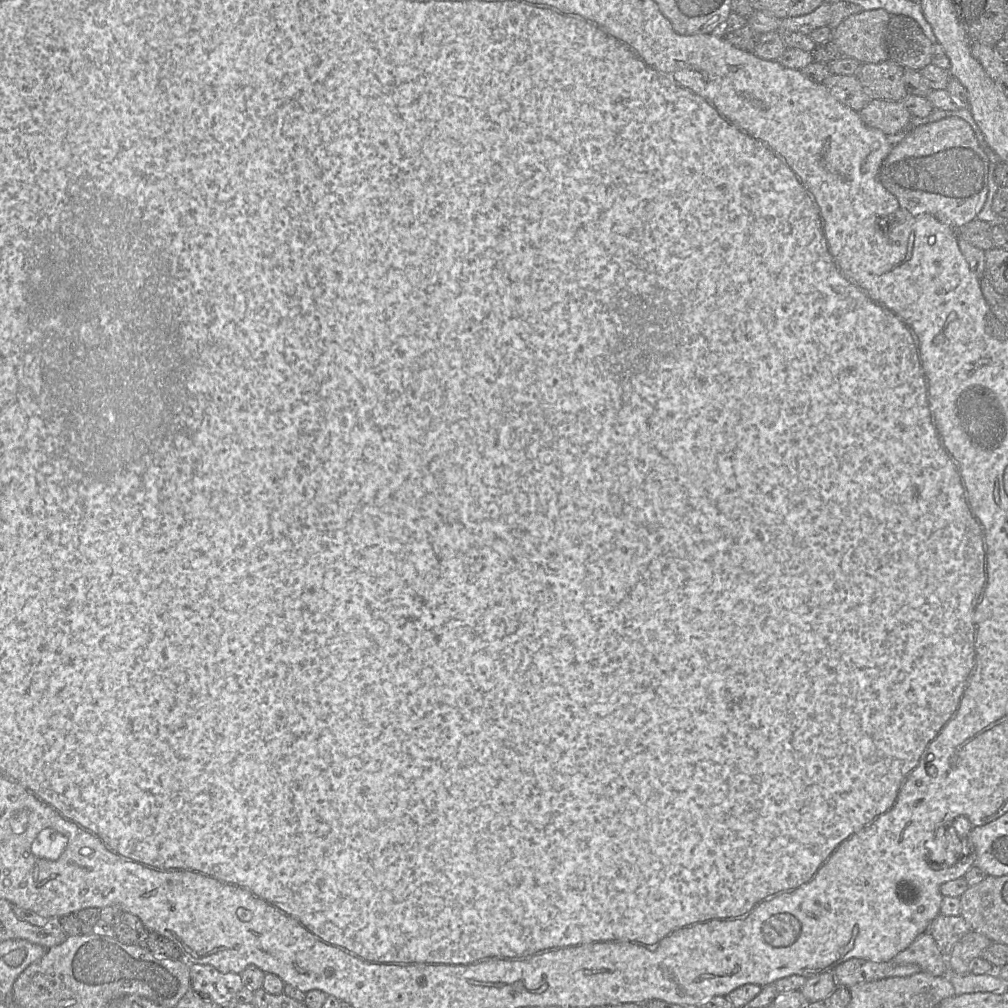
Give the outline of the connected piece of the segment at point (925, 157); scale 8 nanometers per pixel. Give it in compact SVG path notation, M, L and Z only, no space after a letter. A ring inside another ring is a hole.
M958 117L920 125L882 162L879 180L912 216L929 214L957 230L974 220L988 194L989 158L971 126Z

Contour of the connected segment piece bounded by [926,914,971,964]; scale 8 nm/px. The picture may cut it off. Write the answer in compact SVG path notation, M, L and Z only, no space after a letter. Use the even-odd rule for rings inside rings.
M939 914L929 925L926 932L931 934L944 958L948 960L953 946L964 935L971 931L971 927L962 917L945 916Z

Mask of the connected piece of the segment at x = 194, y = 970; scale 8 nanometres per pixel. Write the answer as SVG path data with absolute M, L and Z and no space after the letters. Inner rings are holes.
M208 964L190 965L191 989L210 1000L214 1005L233 1003L236 993L244 987L238 973L221 973Z

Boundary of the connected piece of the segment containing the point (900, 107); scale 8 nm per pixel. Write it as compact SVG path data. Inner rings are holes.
M872 99L858 113L867 126L879 129L885 135L898 133L912 118L902 102L882 99Z

